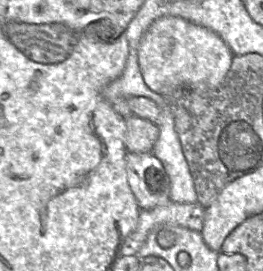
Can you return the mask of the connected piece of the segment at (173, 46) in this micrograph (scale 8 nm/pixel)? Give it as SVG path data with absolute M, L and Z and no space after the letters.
M174 16L156 20L145 32L138 47L138 62L144 82L163 97L217 88L229 71L233 57L218 34Z

